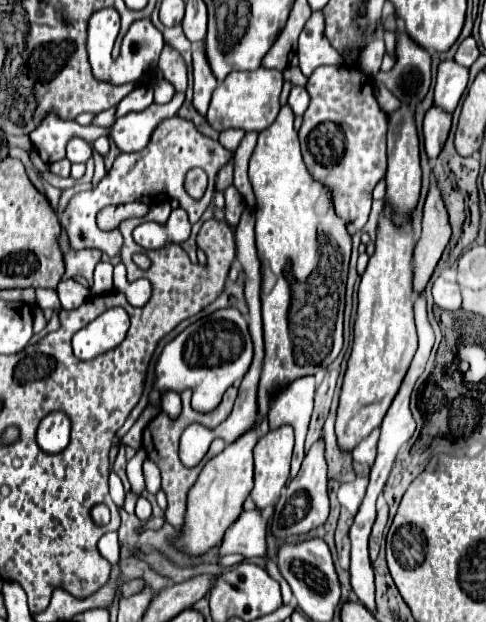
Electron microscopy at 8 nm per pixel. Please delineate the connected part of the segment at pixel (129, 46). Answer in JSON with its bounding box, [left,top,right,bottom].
[90,19,164,83]

